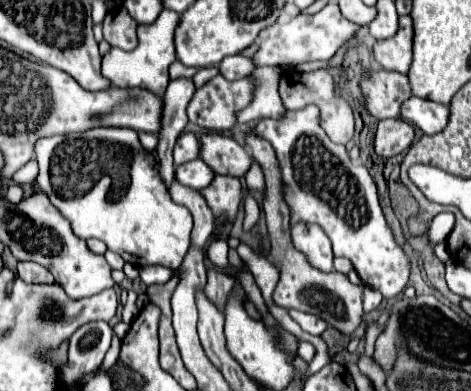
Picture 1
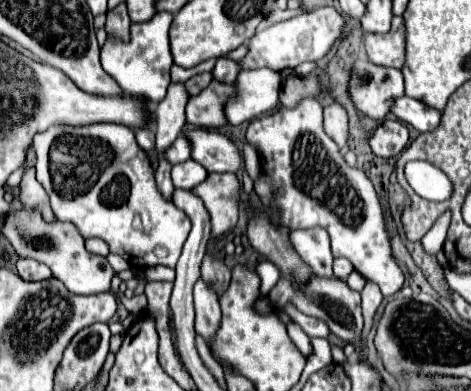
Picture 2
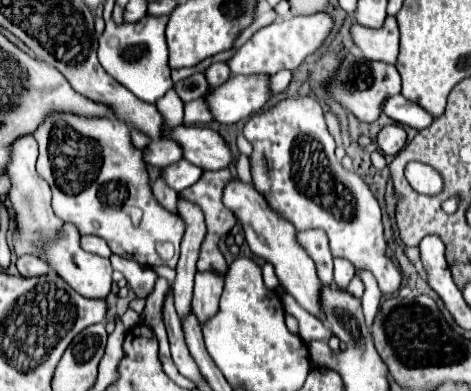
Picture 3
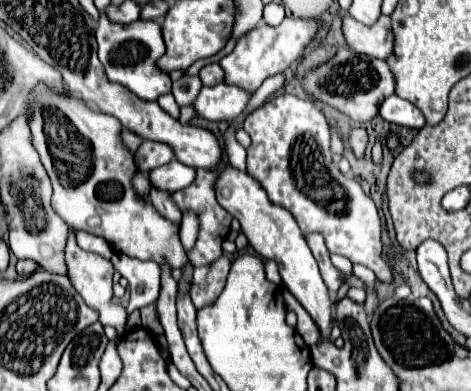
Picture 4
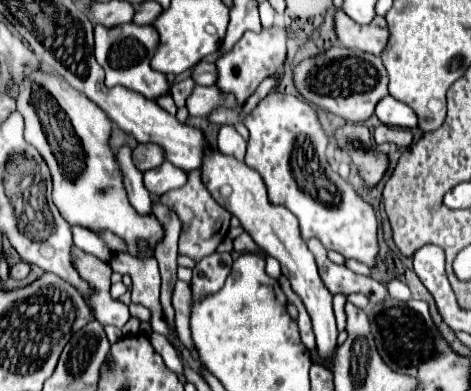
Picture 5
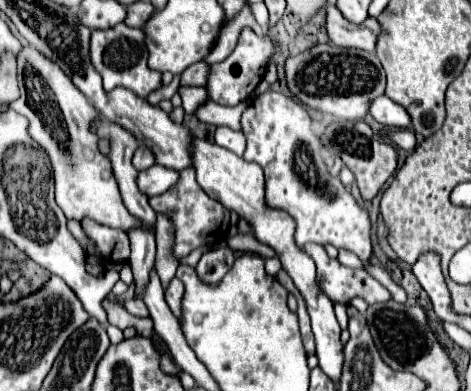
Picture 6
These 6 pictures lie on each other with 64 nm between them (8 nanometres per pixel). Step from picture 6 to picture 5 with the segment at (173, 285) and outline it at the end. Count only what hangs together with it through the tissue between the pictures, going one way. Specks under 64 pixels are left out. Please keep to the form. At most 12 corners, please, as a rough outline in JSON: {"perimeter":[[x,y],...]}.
{"perimeter":[[176,280],[172,290],[174,320],[180,340],[198,358],[190,338],[190,286]]}

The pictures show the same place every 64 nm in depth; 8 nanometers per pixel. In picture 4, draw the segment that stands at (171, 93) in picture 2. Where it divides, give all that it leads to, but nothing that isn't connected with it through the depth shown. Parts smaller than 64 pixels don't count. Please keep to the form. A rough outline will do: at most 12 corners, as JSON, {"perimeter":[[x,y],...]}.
{"perimeter":[[172,94],[160,96],[158,104],[172,118],[180,116],[180,108]]}

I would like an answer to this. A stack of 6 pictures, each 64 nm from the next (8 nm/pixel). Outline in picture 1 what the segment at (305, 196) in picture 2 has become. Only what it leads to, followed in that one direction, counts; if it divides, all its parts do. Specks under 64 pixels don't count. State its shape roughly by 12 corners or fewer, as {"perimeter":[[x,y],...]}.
{"perimeter":[[318,108],[260,120],[290,226],[322,226],[384,298],[410,262],[372,176],[320,128]]}

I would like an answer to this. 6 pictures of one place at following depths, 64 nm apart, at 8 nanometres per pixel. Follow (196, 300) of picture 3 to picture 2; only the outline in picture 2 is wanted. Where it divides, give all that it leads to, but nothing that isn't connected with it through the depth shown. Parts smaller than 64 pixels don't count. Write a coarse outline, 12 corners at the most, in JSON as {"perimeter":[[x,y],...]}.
{"perimeter":[[194,286],[196,332],[210,342],[220,324],[216,290]]}

